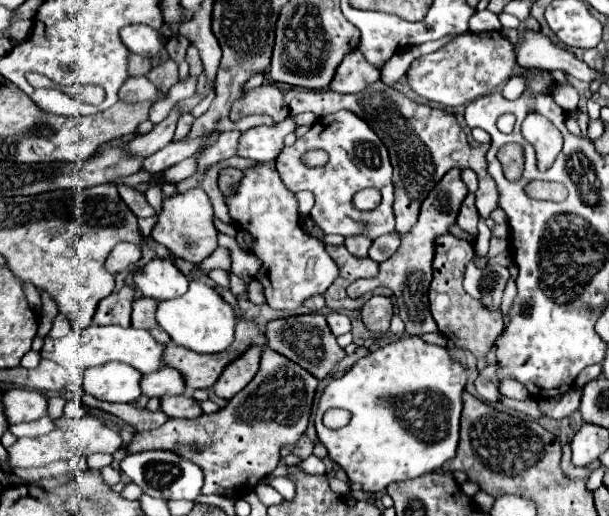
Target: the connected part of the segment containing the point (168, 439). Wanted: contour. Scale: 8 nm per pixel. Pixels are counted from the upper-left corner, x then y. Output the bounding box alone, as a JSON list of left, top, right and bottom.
[125,347,319,499]

